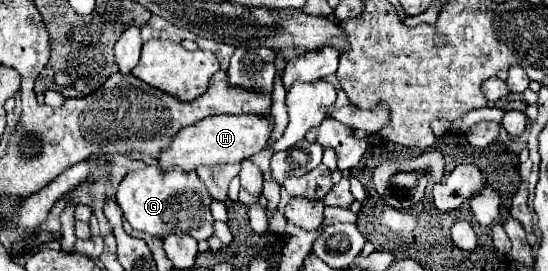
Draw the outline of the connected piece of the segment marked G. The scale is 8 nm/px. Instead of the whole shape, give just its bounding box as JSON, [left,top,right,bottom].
[117,166,213,240]

